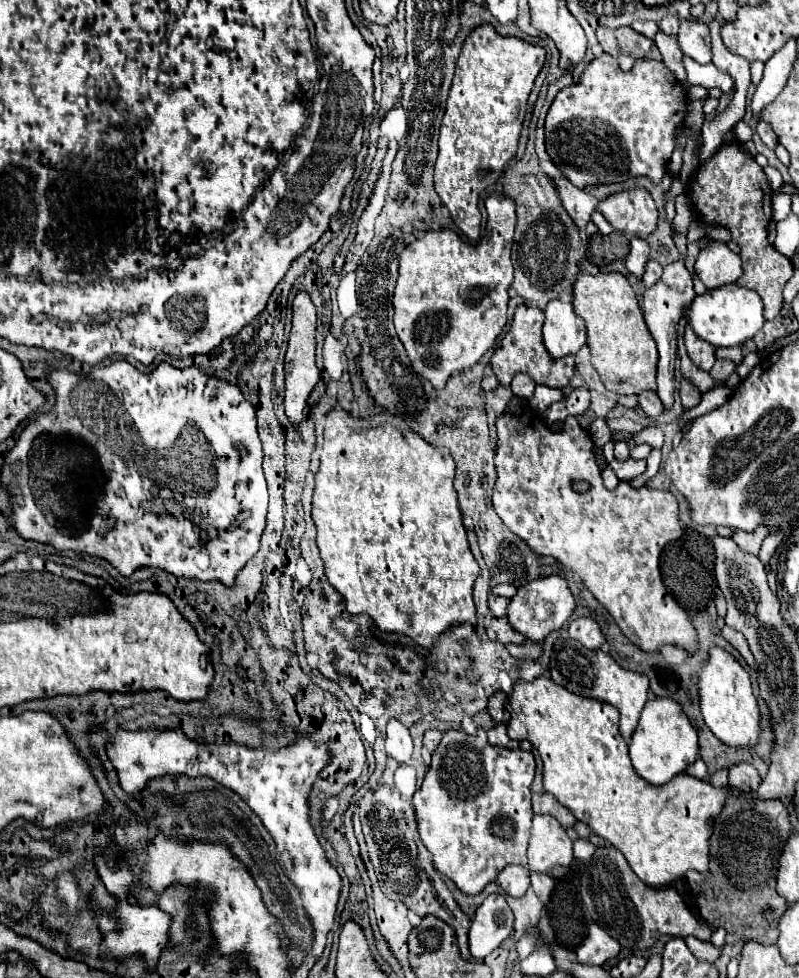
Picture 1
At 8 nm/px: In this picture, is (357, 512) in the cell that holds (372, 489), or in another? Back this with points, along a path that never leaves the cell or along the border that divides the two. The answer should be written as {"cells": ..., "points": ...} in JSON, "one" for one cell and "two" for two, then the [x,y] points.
{"cells":"one","points":[[367,502]]}

